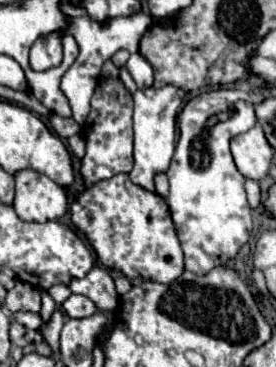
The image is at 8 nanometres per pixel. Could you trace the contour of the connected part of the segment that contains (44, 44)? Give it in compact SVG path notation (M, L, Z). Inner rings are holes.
M59 34L41 36L31 48L31 68L45 70L61 62L61 38Z

